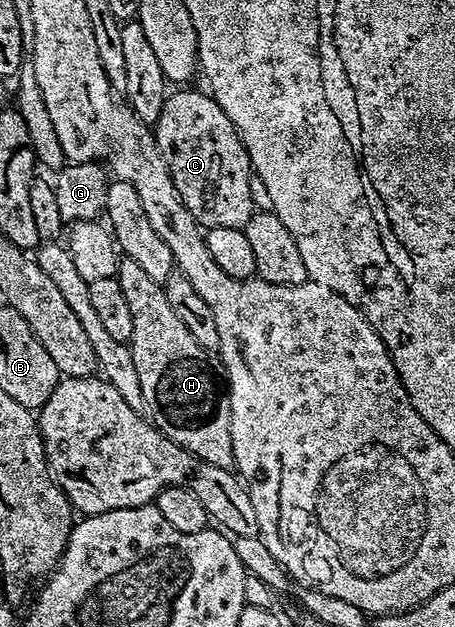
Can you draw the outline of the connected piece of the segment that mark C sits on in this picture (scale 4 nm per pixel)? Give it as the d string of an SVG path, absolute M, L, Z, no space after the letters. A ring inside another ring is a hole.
M176 90L168 94L162 106L161 116L154 125L156 145L166 158L166 166L170 170L170 178L196 223L205 229L217 228L218 226L230 226L242 228L246 222L250 222L254 211L252 205L252 184L254 188L254 173L252 163L248 161L248 151L244 149L244 143L236 133L234 122L226 118L222 106L213 100L207 91L184 92L188 90Z

